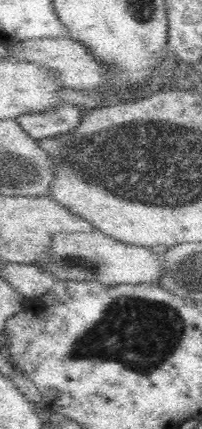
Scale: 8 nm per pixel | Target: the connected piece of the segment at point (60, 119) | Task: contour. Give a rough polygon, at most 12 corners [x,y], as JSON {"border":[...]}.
{"border":[[59,105],[47,113],[17,117],[34,140],[65,135],[77,129],[85,109]]}

